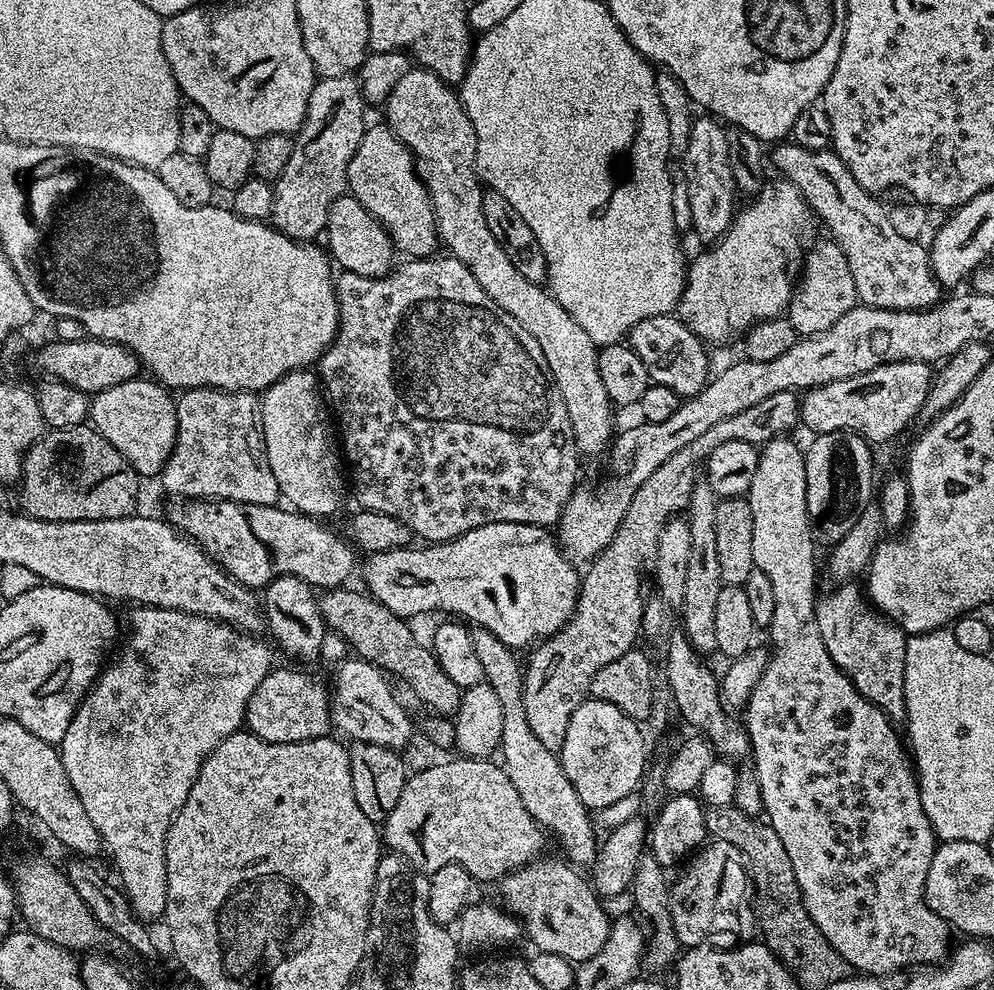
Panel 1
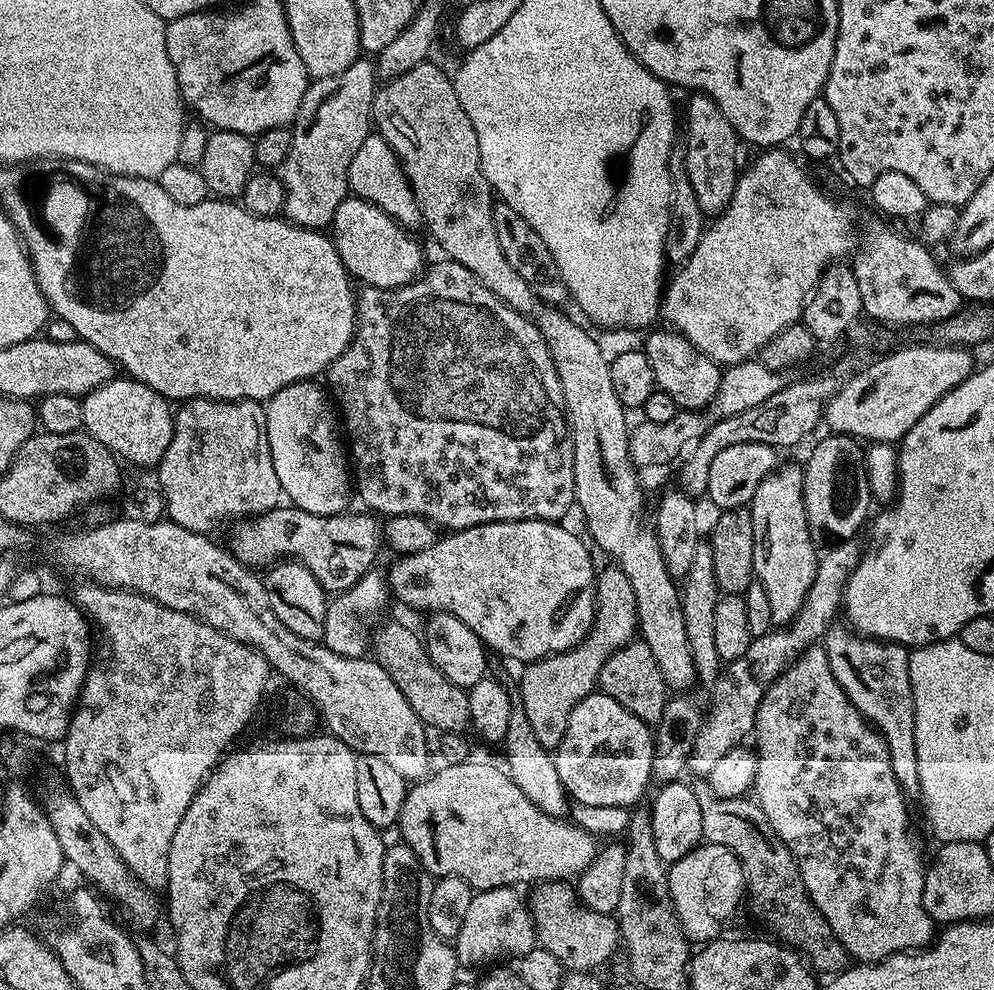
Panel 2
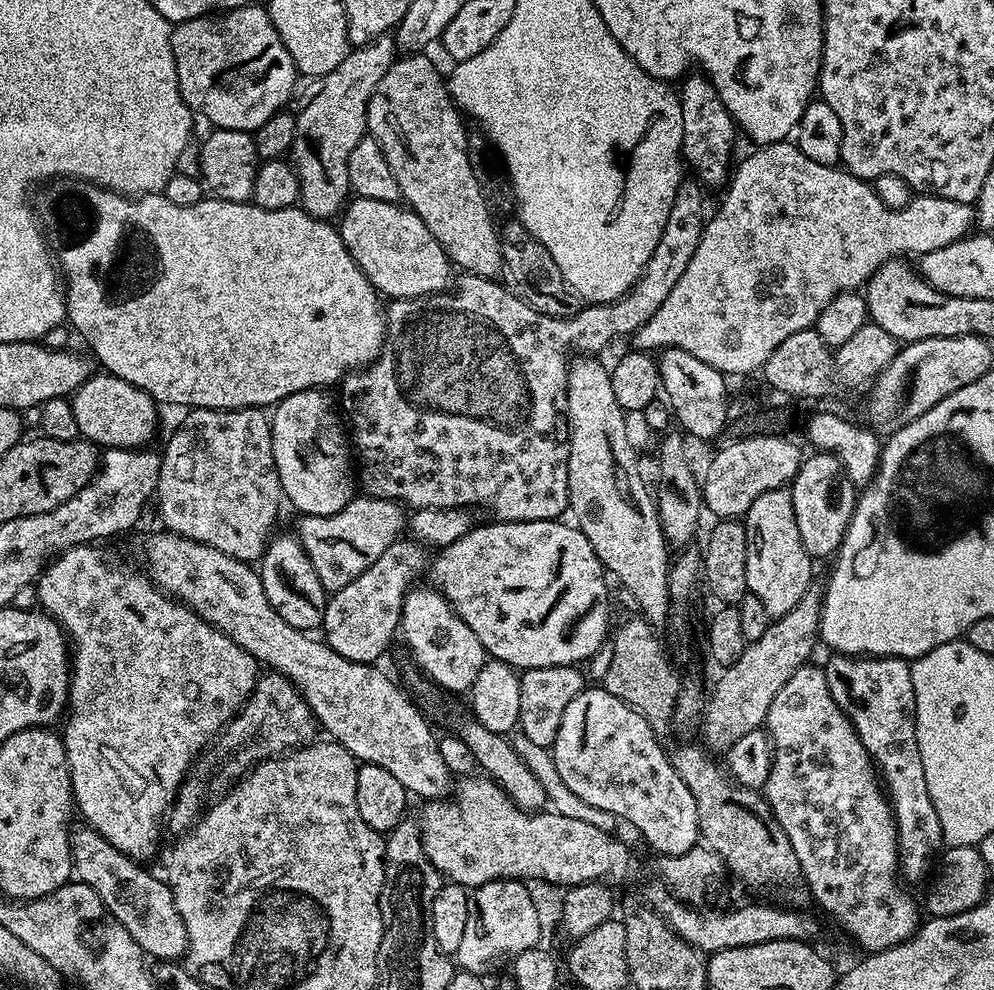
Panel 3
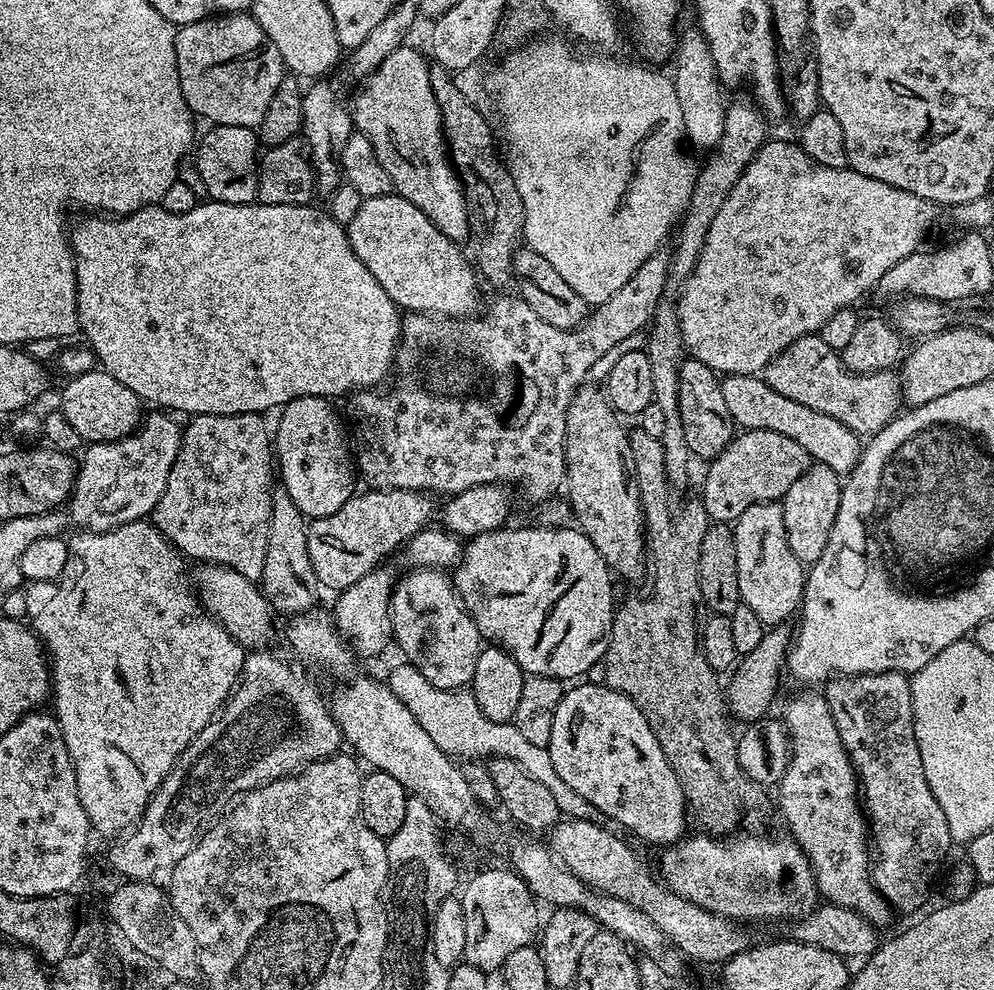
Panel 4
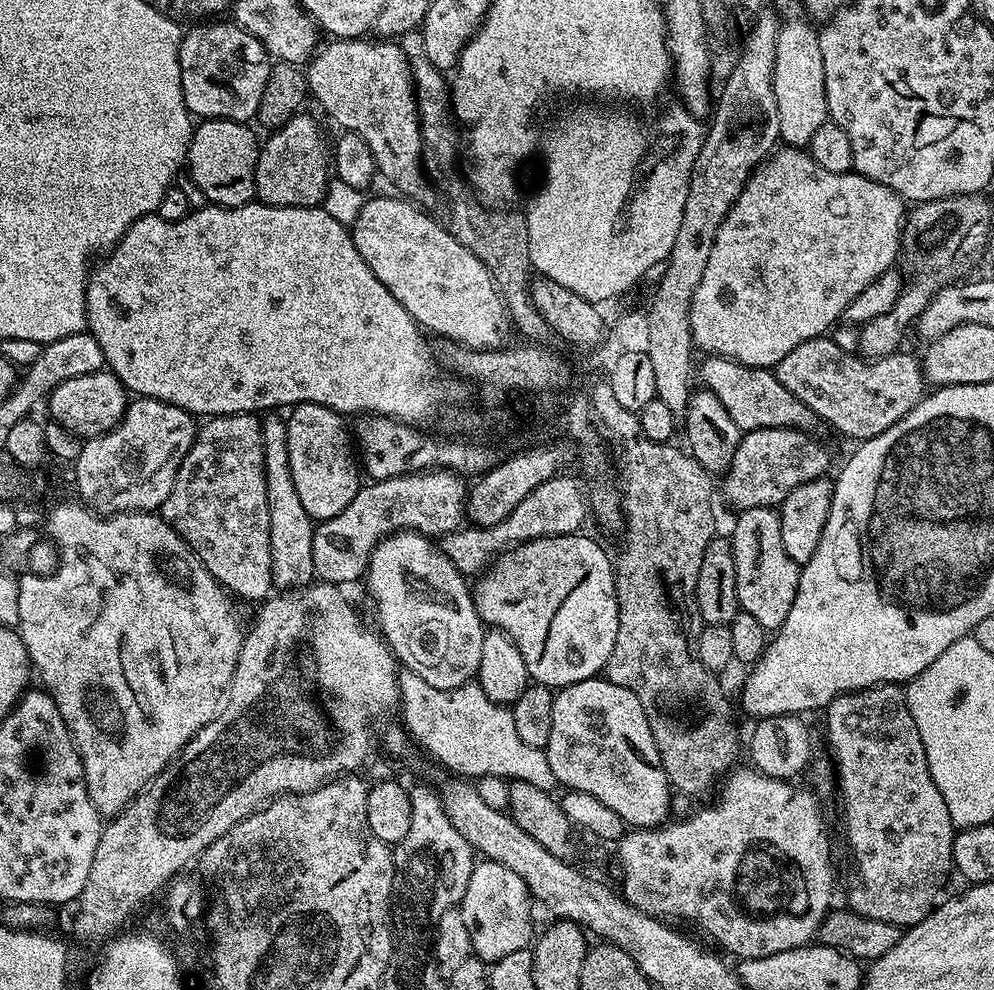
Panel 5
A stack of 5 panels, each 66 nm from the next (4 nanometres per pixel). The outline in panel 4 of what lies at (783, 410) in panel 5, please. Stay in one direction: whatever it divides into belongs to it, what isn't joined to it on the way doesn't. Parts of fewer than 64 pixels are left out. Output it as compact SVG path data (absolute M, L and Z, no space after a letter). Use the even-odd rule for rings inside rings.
M725 375L722 395L726 398L726 407L730 409L732 423L741 429L774 430L778 434L786 434L786 438L794 438L794 442L798 442L798 446L802 446L815 463L830 466L830 470L837 472L841 478L856 469L862 451L861 437L854 430L842 426L838 418L810 410L810 406L802 406L802 402L794 402L794 398L785 398L783 394L778 394L778 390L770 390L759 375Z

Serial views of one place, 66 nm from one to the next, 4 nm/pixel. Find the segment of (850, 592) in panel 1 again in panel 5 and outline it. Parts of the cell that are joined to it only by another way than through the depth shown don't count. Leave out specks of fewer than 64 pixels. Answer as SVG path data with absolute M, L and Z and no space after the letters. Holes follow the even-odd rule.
M875 684L872 688L863 688L857 692L843 692L841 696L830 701L826 709L826 715L828 715L828 744L832 747L833 758L836 759L836 768L834 764L834 772L835 775L836 772L840 775L840 804L844 807L844 836L848 839L848 848L852 851L852 860L856 863L856 885L854 885L848 892L847 907L851 909L851 911L862 914L866 918L874 918L878 922L890 922L901 930L907 930L911 928L912 925L922 922L922 918L929 916L930 913L936 909L936 905L941 903L942 895L940 896L940 891L943 890L944 883L948 880L948 875L953 875L954 872L952 867L952 838L954 835L954 825L950 818L950 810L946 806L946 798L942 798L938 786L934 786L934 778L930 778L930 766L926 762L926 750L922 746L922 734L918 734L918 726L914 726L914 718L908 709L908 697L905 689L899 684Z

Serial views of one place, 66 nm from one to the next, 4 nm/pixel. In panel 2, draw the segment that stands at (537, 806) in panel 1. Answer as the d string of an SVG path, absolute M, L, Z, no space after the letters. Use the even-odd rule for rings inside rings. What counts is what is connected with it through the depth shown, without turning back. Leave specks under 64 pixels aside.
M514 704L511 708L502 747L504 756L508 759L508 764L506 763L508 777L516 783L518 790L522 790L522 794L526 794L526 798L530 798L530 802L534 802L538 810L557 818L567 817L570 812L570 797L564 791L562 778L558 778L553 753L544 748L542 742L538 742L530 722L527 721L525 711L518 704Z

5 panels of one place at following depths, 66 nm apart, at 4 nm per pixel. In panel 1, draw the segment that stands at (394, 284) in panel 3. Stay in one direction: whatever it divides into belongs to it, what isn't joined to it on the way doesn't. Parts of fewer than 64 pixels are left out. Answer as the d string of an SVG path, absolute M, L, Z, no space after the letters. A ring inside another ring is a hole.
M351 194L340 196L334 206L330 206L322 236L323 239L328 239L326 251L329 257L337 265L340 263L339 267L345 272L359 276L386 276L393 271L394 245L391 236L383 224L368 213L366 206L362 206L362 202L358 202Z

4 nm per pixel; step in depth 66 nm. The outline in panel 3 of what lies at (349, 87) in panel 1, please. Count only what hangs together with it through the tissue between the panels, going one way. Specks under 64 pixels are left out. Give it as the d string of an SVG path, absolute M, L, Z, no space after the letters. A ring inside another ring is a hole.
M391 35L380 36L373 43L353 47L348 56L342 58L342 62L334 66L334 70L330 70L330 74L309 79L305 83L308 85L304 88L304 105L300 112L295 113L296 137L292 143L290 160L296 169L297 178L300 179L299 207L314 218L331 221L345 207L350 196L350 154L354 154L354 146L365 139L368 132L368 103L378 82L382 82L386 70L390 70L397 52L395 39Z

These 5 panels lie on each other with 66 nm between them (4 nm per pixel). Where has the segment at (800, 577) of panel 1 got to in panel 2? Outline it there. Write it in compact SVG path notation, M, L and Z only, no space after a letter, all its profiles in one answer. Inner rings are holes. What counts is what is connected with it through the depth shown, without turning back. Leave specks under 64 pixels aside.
M781 463L754 490L750 505L754 522L754 566L753 577L770 598L772 623L787 626L798 614L810 582L814 582L818 548L812 545L814 533L808 527L808 515L804 505L804 470L798 463ZM823 647L807 648L777 680L768 687L762 702L758 706L756 726L754 729L754 751L758 770L754 785L754 799L770 818L770 826L782 838L784 845L790 850L794 862L800 871L802 882L806 886L812 905L826 918L830 930L838 938L841 946L848 951L849 957L856 962L875 962L887 956L896 956L900 952L923 950L932 943L938 928L923 909L923 884L926 861L920 853L920 844L911 832L912 820L908 817L908 800L898 778L894 774L894 766L890 762L890 750L880 733L865 720L863 714L846 698L842 686L838 686L838 678L834 678L834 670L830 670L830 662L826 658Z

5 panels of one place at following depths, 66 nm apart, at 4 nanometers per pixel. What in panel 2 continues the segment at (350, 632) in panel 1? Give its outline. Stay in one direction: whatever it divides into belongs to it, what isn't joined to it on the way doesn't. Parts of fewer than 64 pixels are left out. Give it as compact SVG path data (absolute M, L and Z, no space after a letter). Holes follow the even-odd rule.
M390 622L380 627L377 633L373 633L372 646L376 648L374 659L390 674L411 709L427 727L438 728L438 731L446 734L460 734L471 725L467 689L450 682L433 665L433 660L425 650L424 641L417 631L415 633L400 622Z

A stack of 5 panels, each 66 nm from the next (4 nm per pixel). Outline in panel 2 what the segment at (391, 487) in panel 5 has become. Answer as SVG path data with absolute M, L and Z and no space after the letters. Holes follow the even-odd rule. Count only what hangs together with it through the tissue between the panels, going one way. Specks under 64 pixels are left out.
M295 506L284 507L233 523L232 555L253 570L264 570L286 559L296 560L318 578L328 594L344 592L374 568L376 551L382 548L382 528L375 515L360 510L357 516L319 516Z

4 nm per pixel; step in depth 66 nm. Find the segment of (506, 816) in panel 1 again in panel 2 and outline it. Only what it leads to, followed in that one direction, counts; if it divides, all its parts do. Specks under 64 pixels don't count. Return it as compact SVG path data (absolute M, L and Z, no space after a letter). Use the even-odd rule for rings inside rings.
M469 758L463 760L461 764L445 763L443 767L440 769L437 767L435 771L423 780L417 780L409 787L398 821L398 829L400 828L399 839L403 843L408 844L410 850L414 850L414 854L418 854L422 866L427 872L432 873L433 877L461 876L473 890L510 888L513 886L521 886L520 884L534 886L539 882L547 882L549 880L558 880L561 882L571 881L573 878L579 877L580 873L584 872L590 866L592 860L595 859L598 851L597 837L587 832L586 829L580 828L571 819L557 818L546 814L542 810L538 810L538 806L534 806L534 802L530 802L530 798L526 798L526 794L522 794L522 790L518 790L516 783L508 777L507 771L501 765L499 768L496 764L487 764L484 760Z

